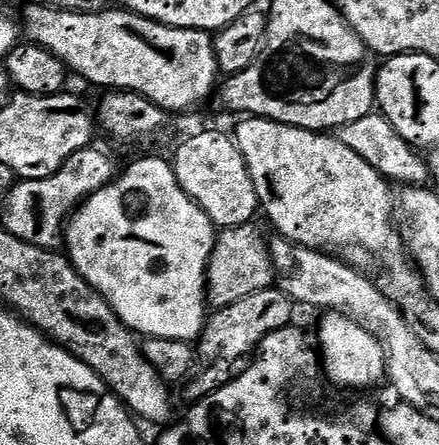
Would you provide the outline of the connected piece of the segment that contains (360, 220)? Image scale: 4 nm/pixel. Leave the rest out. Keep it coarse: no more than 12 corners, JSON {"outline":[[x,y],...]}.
{"outline":[[244,117],[262,213],[310,250],[403,254],[393,190],[327,132]]}

